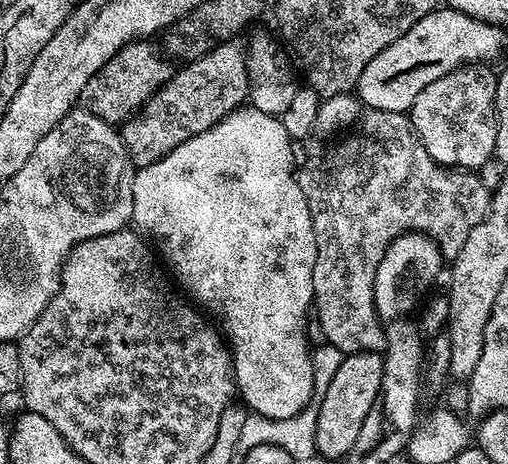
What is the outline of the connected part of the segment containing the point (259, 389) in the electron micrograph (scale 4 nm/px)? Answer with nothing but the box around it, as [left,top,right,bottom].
[132,104,316,420]

